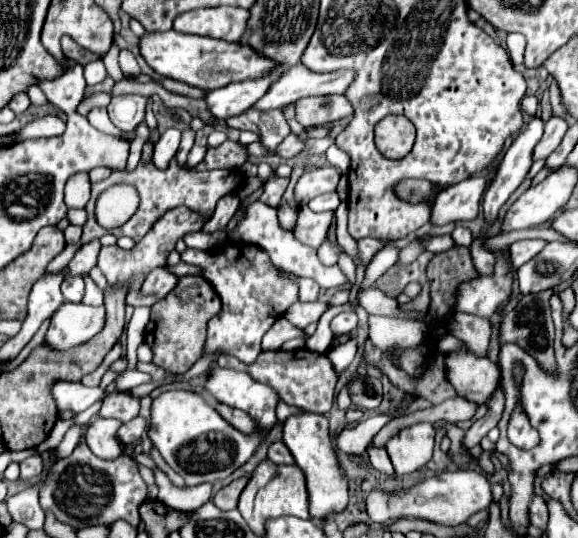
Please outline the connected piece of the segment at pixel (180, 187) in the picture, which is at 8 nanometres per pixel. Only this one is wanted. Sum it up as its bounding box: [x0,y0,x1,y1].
[46,157,242,275]

